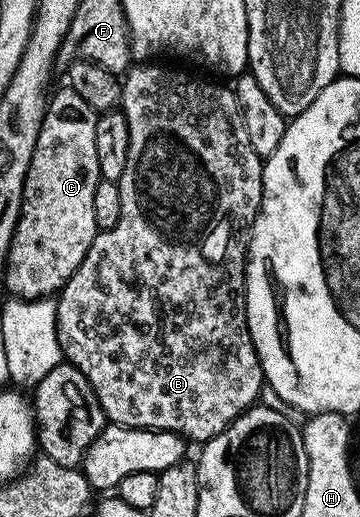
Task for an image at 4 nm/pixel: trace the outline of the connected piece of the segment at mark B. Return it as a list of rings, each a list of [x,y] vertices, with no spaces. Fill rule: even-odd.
[[[144,62],[139,66],[129,67],[123,77],[120,104],[130,130],[130,154],[126,158],[126,170],[122,170],[122,178],[118,182],[122,194],[122,218],[118,218],[118,226],[97,231],[86,258],[82,258],[82,266],[78,266],[78,270],[74,270],[72,277],[60,289],[56,300],[56,333],[58,334],[63,359],[67,363],[73,364],[78,370],[82,370],[86,382],[90,382],[90,386],[102,406],[105,417],[111,423],[121,424],[123,428],[154,428],[157,432],[177,432],[179,436],[184,437],[185,441],[200,440],[199,442],[207,442],[213,440],[218,434],[225,432],[246,409],[253,407],[260,399],[260,389],[266,384],[260,359],[254,350],[254,342],[250,338],[248,319],[246,318],[246,302],[244,301],[244,266],[248,263],[248,238],[252,231],[252,223],[255,222],[256,215],[260,212],[260,203],[262,202],[264,160],[258,154],[254,154],[254,146],[250,146],[250,138],[246,138],[244,119],[240,117],[240,107],[236,101],[236,93],[231,87],[223,88],[222,85],[215,84],[212,80],[199,80],[198,77],[191,76],[188,72],[179,72],[176,68],[163,68],[160,64],[163,63]]]

